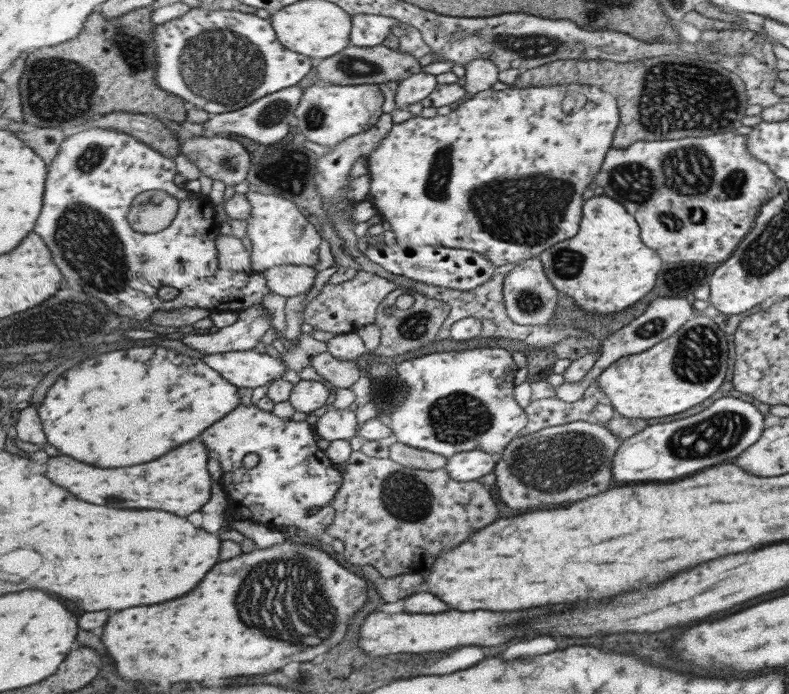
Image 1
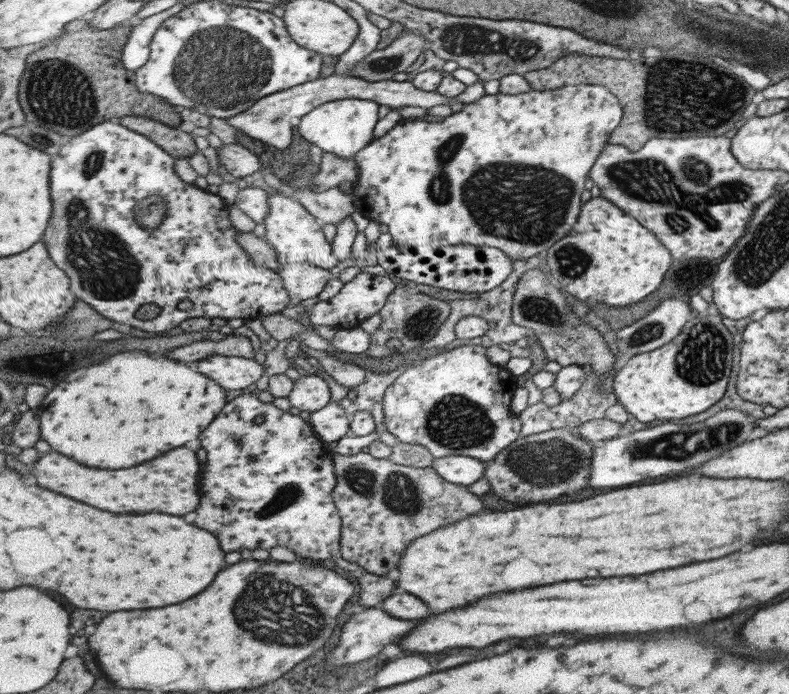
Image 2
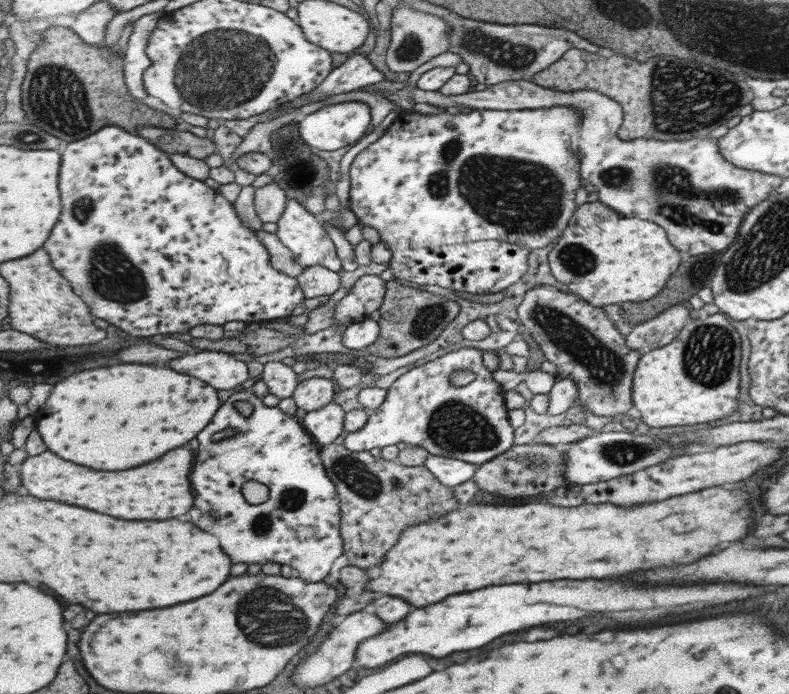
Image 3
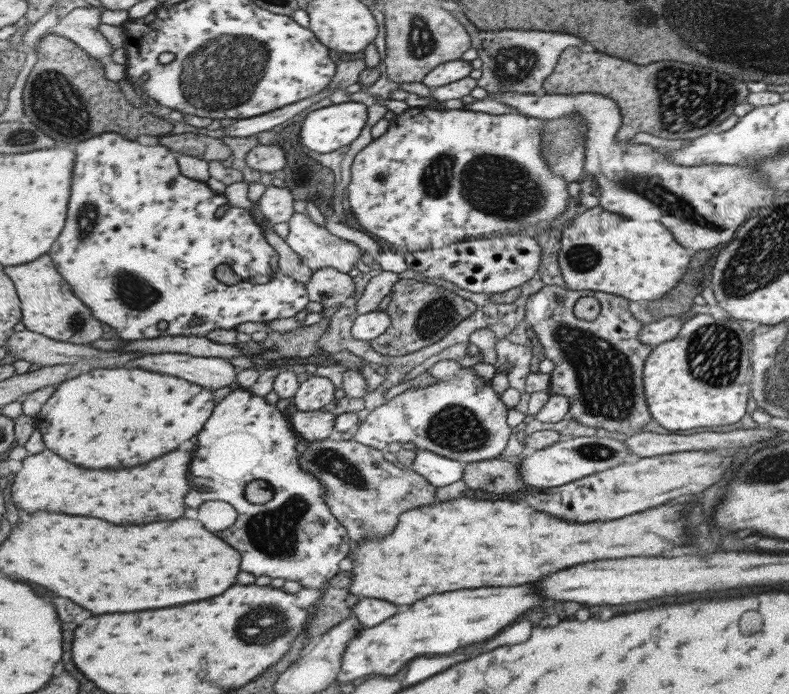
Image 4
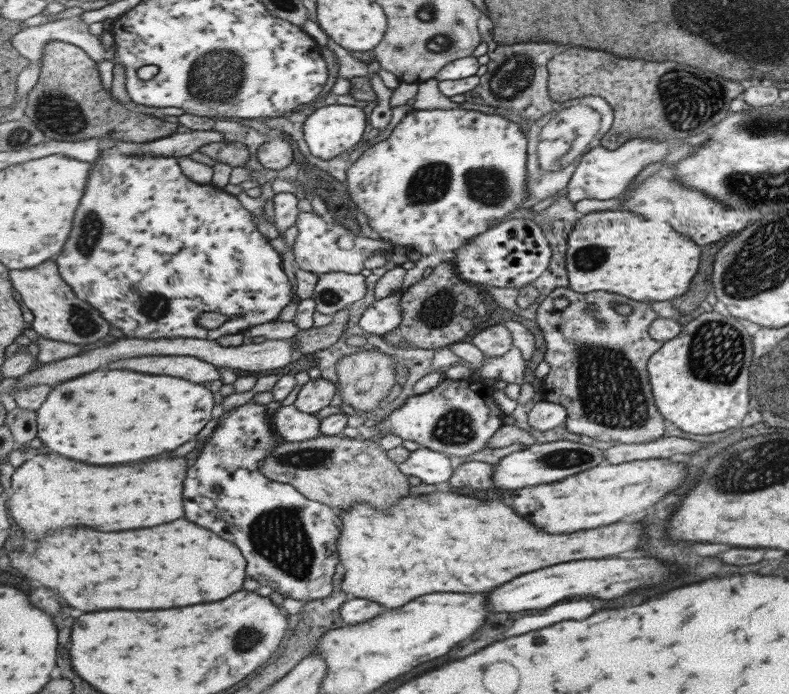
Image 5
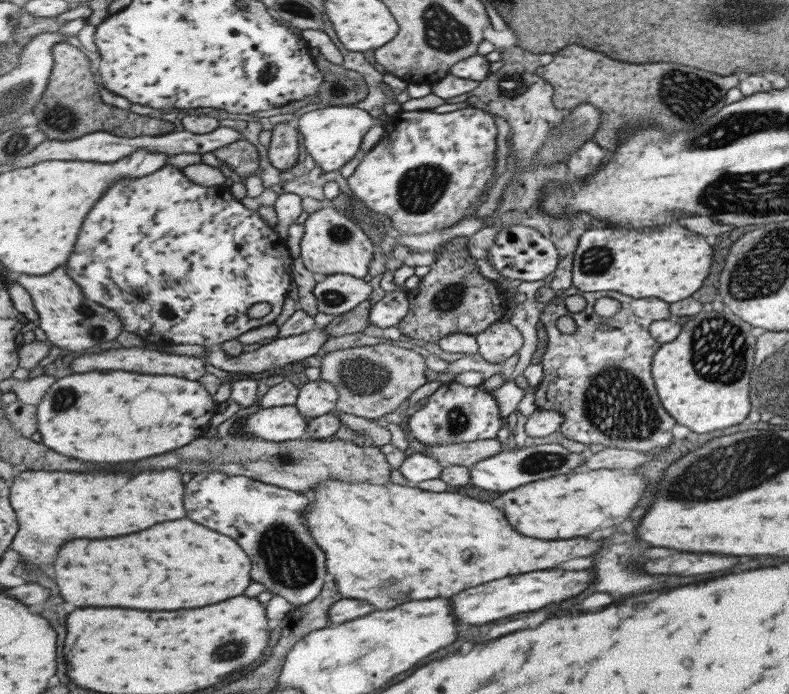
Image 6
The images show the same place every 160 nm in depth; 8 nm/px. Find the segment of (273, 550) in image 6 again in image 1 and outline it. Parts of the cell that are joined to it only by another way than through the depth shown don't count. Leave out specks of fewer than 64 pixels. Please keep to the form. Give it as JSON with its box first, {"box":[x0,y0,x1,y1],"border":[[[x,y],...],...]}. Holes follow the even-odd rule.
{"box":[203,403,344,540],"border":[[[257,403],[247,406],[240,404],[214,426],[215,428],[209,428],[207,432],[203,432],[203,442],[221,456],[219,458],[223,470],[221,482],[231,498],[231,516],[274,528],[279,532],[285,526],[294,526],[297,529],[295,535],[328,540],[325,528],[331,526],[335,520],[336,510],[332,502],[343,486],[344,476],[335,468],[335,463],[327,457],[326,451],[317,446],[319,436],[314,426],[307,420],[279,418],[259,408]],[[251,452],[257,454],[260,460],[255,467],[245,468],[243,458]]]}

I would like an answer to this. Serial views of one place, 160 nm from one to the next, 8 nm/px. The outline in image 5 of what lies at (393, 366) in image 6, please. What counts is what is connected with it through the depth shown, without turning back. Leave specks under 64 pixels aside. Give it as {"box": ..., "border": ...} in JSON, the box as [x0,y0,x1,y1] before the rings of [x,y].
{"box":[335,351,397,411],"border":[[[362,351],[342,358],[335,366],[340,382],[338,392],[341,400],[356,411],[369,411],[379,408],[381,400],[397,384],[395,364],[397,362],[391,355],[385,355],[385,353],[379,353],[379,351]]]}

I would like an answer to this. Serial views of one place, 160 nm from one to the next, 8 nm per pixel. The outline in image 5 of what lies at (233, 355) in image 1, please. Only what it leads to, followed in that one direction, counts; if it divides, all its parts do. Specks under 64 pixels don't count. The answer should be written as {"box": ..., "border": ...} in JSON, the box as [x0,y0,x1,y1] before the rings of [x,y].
{"box":[109,356,221,384],"border":[[[143,356],[113,362],[109,368],[129,368],[137,372],[163,372],[165,376],[183,376],[185,380],[195,380],[195,384],[205,384],[221,378],[219,367],[203,362],[193,356]]]}

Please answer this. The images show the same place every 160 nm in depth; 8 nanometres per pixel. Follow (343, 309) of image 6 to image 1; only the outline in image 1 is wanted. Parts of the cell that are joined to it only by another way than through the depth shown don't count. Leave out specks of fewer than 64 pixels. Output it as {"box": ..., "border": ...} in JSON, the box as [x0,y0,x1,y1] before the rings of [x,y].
{"box":[262,265,317,298],"border":[[[285,265],[262,271],[270,290],[275,294],[291,298],[309,292],[316,284],[317,270],[307,265]]]}

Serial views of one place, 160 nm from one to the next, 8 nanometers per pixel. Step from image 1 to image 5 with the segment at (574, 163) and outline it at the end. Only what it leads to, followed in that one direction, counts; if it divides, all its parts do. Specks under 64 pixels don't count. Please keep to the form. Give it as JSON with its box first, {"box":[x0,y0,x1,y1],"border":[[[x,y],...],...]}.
{"box":[348,109,529,290],"border":[[[466,109],[451,110],[411,110],[407,112],[404,119],[392,130],[390,136],[363,151],[361,156],[351,164],[348,170],[348,190],[353,202],[366,215],[368,224],[375,232],[379,233],[382,239],[389,240],[398,246],[405,246],[412,250],[419,251],[421,258],[415,262],[415,268],[407,269],[405,280],[403,280],[404,290],[422,279],[423,270],[426,267],[436,267],[444,261],[454,261],[454,251],[462,247],[463,242],[473,239],[495,227],[499,223],[503,223],[509,214],[521,210],[528,198],[528,173],[527,173],[527,146],[529,146],[529,138],[523,132],[521,124],[507,120],[503,116],[496,114],[485,114],[483,112]]]}

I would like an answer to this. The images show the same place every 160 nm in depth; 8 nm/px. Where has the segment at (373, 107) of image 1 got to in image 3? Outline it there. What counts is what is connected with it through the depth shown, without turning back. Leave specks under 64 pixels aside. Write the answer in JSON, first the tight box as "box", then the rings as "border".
{"box":[299,100,373,151],"border":[[[353,100],[325,105],[299,120],[299,133],[313,151],[339,150],[361,142],[365,138],[365,132],[369,132],[371,128],[373,117],[371,105],[366,102]]]}

